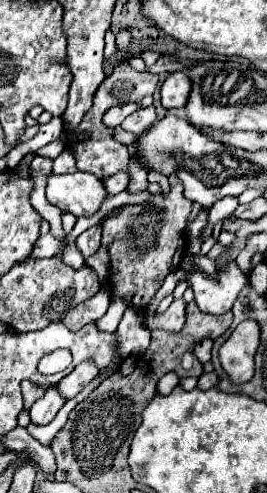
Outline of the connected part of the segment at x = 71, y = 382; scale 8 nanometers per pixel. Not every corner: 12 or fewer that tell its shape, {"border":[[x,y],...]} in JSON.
{"border":[[91,360],[81,362],[57,388],[63,398],[75,398],[99,368]]}

